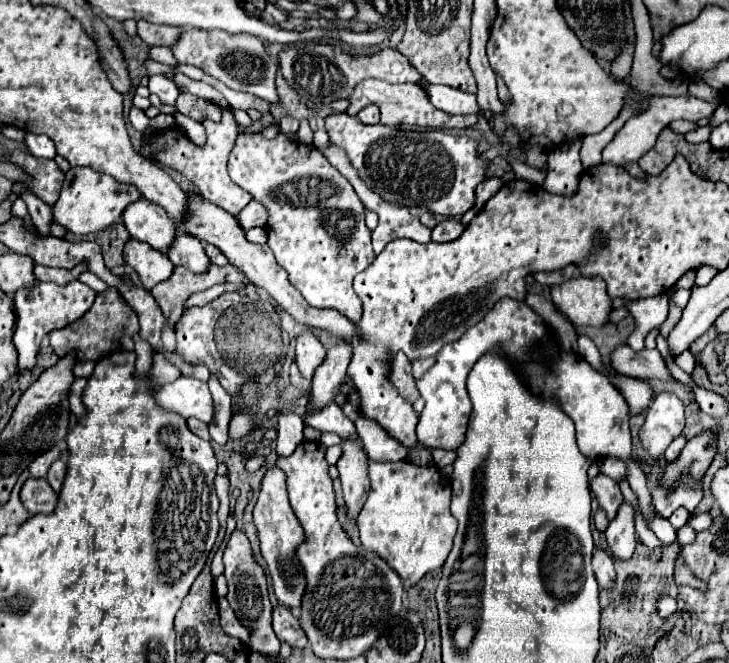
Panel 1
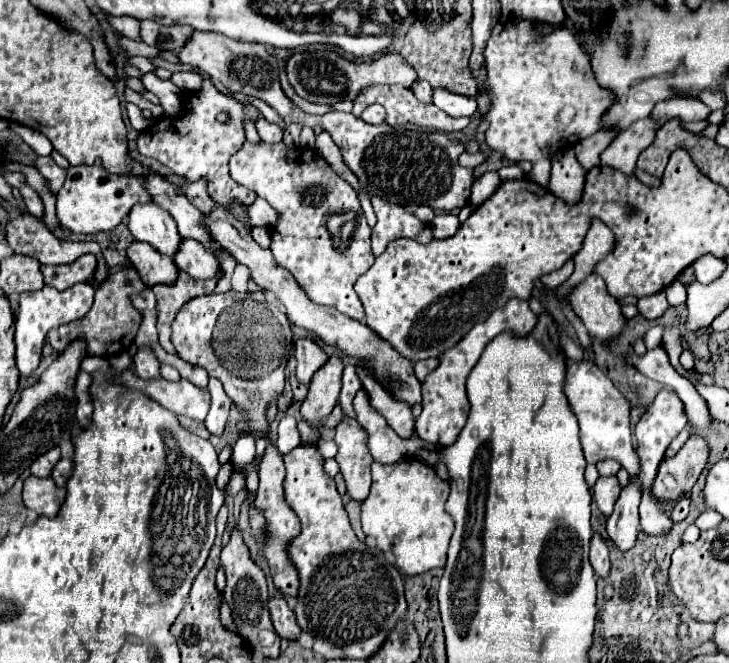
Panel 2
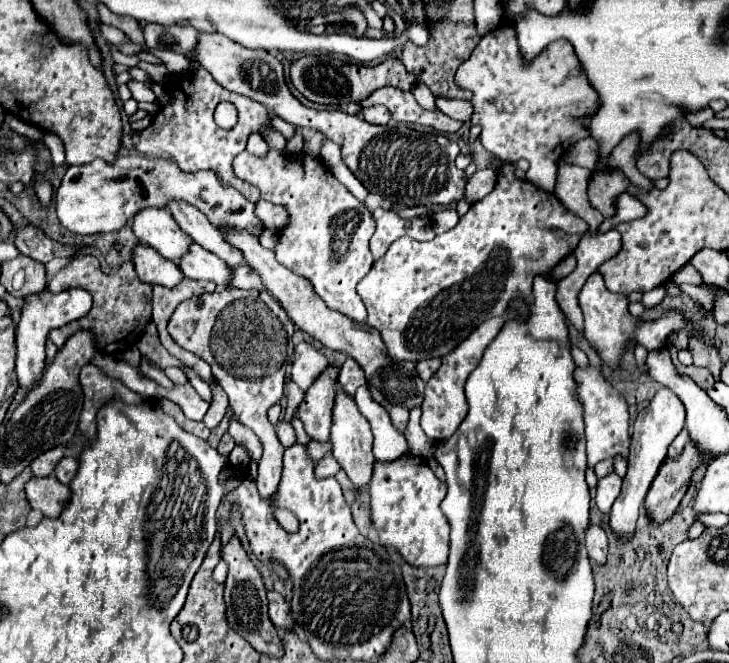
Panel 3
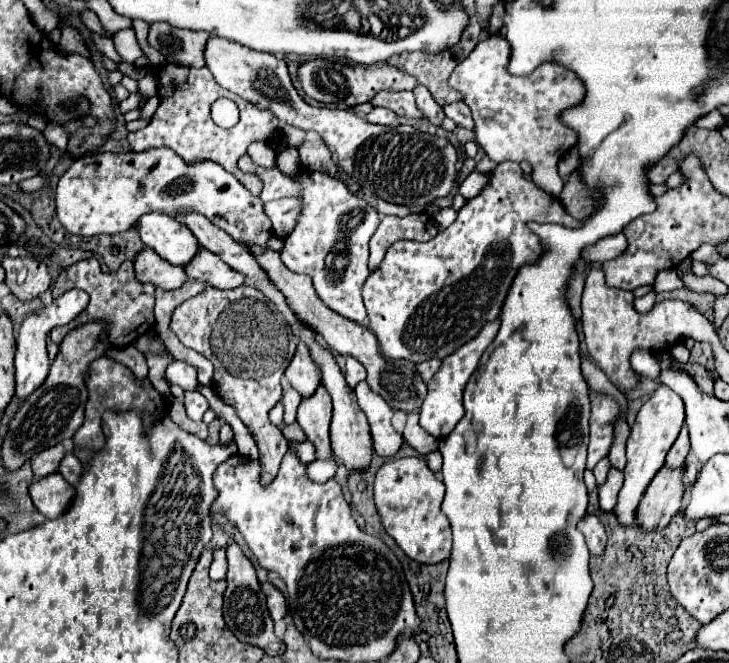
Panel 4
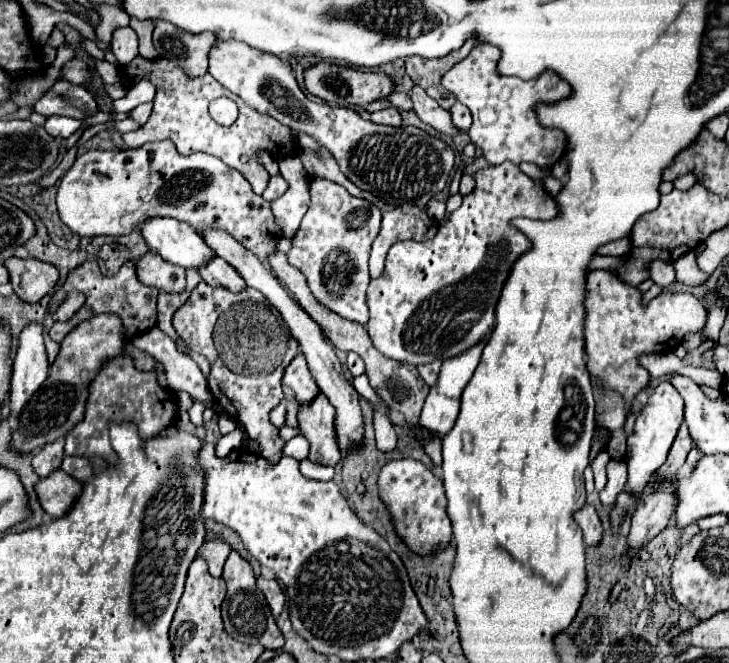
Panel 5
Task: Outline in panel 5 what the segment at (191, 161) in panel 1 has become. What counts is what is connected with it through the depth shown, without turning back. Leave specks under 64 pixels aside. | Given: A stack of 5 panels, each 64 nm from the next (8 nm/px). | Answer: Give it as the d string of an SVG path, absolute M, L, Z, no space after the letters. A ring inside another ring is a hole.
M136 56L128 66L122 68L122 76L124 76L126 88L134 86L142 78L150 80L156 86L154 110L152 110L150 120L142 128L138 128L136 132L124 134L124 142L128 148L140 148L148 142L172 140L176 150L182 156L188 156L194 152L206 152L210 156L220 158L226 166L238 170L250 182L250 186L256 194L262 194L266 188L266 182L268 182L268 172L256 162L256 152L268 150L278 160L278 158L284 158L286 154L292 154L298 150L298 146L294 142L294 134L290 128L286 128L284 124L280 124L272 116L260 114L258 110L244 104L244 100L240 100L236 94L224 90L216 82L216 78L212 78L208 72L204 76L198 76L198 78L188 78L188 76L184 76L182 68L172 64L172 60L164 60L164 58L146 60L142 56ZM220 96L234 100L240 108L240 116L238 116L236 124L232 124L232 126L220 126L208 114L208 104ZM244 154L248 156L246 164L240 160Z

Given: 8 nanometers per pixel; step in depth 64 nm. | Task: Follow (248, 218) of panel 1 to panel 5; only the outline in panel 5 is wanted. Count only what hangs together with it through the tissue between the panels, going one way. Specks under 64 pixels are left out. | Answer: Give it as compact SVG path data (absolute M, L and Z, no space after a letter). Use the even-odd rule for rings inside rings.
M290 154L278 160L280 170L288 170L288 192L278 200L270 202L270 210L284 238L292 238L304 212L308 210L308 174L298 154Z

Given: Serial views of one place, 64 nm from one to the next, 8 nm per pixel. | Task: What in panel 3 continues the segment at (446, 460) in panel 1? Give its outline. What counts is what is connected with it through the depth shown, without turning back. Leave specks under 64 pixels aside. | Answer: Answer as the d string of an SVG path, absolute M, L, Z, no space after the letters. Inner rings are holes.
M360 386L356 390L354 402L356 402L360 414L368 420L368 424L372 428L372 434L374 434L372 452L378 462L394 462L400 456L404 456L406 452L410 452L406 438L392 426L386 408L382 408L380 404L376 404L372 400L368 386Z

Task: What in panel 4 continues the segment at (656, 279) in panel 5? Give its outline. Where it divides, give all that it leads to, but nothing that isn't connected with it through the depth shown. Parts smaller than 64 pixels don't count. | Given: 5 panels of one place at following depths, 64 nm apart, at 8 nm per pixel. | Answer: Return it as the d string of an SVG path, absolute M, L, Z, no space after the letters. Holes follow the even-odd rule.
M675 269L662 270L658 276L656 276L656 282L654 282L654 288L656 292L673 291L678 288L682 288L684 282L678 278Z

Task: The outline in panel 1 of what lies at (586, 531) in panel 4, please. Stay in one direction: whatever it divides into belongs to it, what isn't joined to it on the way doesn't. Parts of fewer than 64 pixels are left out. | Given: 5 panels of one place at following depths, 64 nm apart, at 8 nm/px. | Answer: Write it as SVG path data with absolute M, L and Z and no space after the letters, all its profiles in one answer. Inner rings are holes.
M596 548L594 558L592 558L592 566L594 566L594 574L596 574L600 588L610 592L614 588L614 578L616 578L612 558L602 548Z

